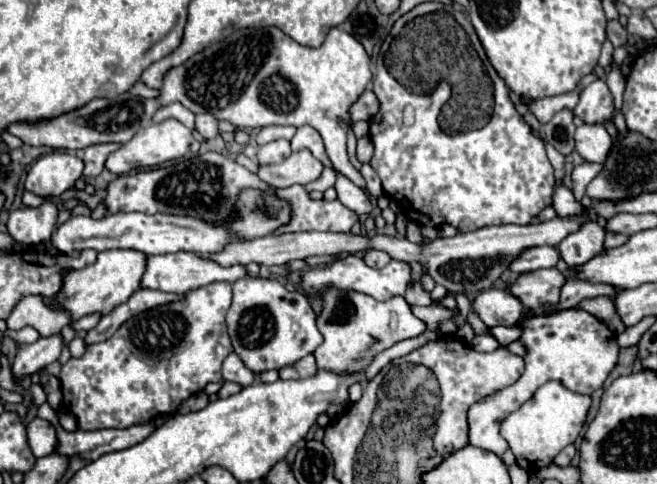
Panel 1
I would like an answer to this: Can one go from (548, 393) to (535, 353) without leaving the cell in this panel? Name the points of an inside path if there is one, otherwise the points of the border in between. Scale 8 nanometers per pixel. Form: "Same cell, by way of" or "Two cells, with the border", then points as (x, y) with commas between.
Two cells, with the border (502, 422), (510, 413), (514, 413), (526, 401), (529, 401), (546, 381), (559, 381), (564, 387), (567, 387), (574, 393), (590, 396)

